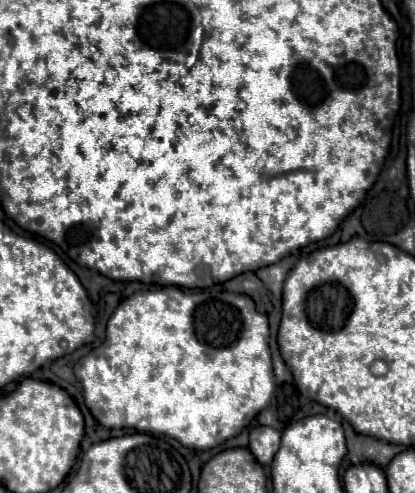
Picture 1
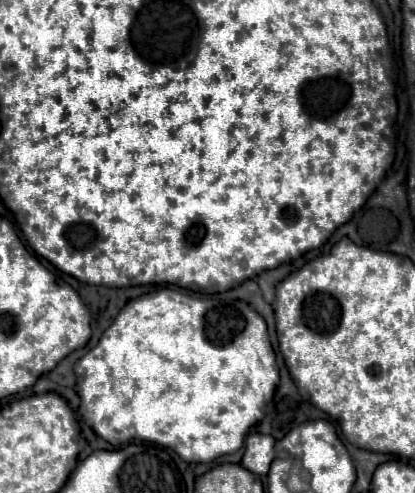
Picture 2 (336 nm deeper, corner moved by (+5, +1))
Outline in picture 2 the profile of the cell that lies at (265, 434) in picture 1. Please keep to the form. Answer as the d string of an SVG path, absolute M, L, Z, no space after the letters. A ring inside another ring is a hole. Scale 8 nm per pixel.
M253 432L245 440L245 454L241 460L241 466L251 470L257 476L265 476L269 472L269 466L275 458L275 440L273 436Z

